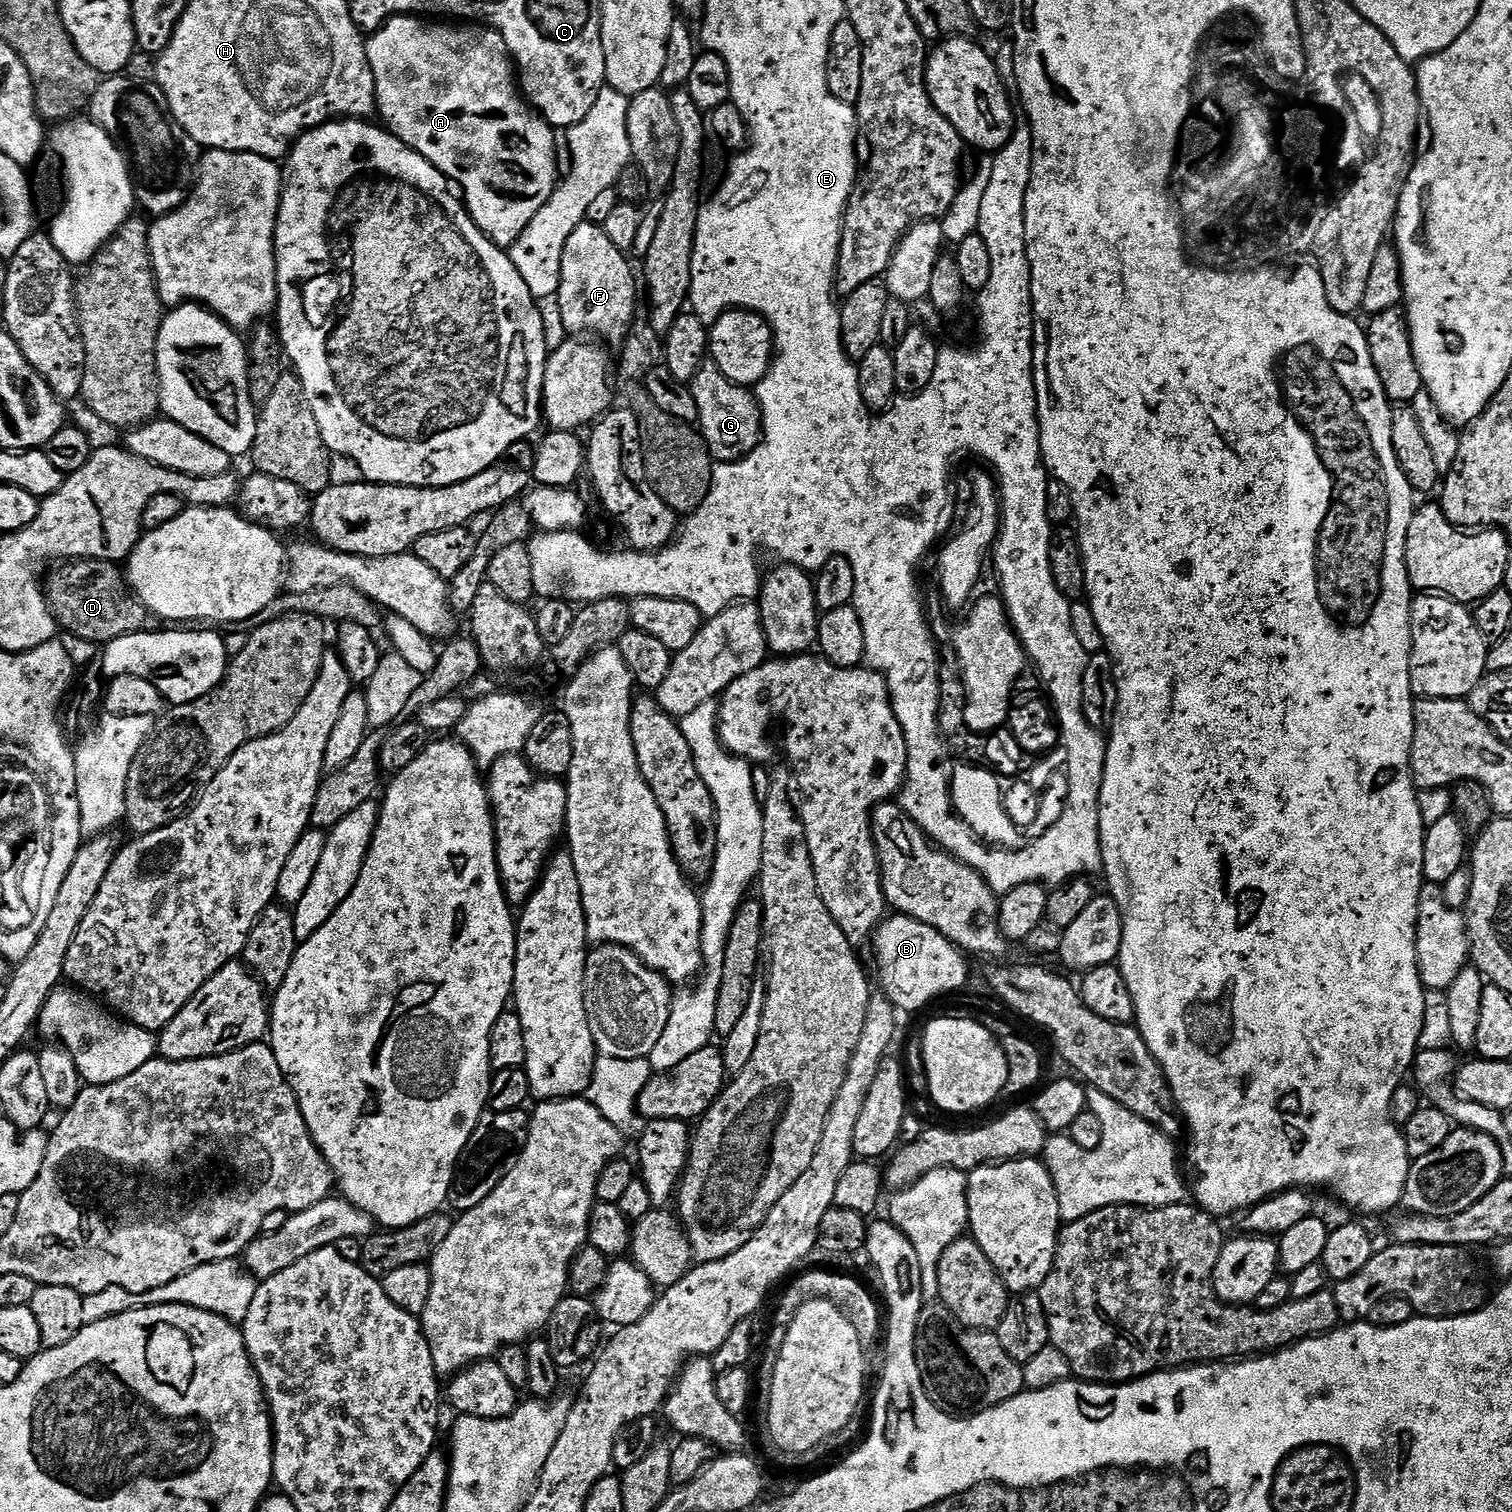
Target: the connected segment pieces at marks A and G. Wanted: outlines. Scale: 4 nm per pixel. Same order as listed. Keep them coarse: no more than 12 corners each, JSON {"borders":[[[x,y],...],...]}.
{"borders":[[[397,14],[378,116],[511,247],[556,136],[494,28]],[[713,362],[690,389],[698,431],[731,462],[762,439],[760,405]]]}

